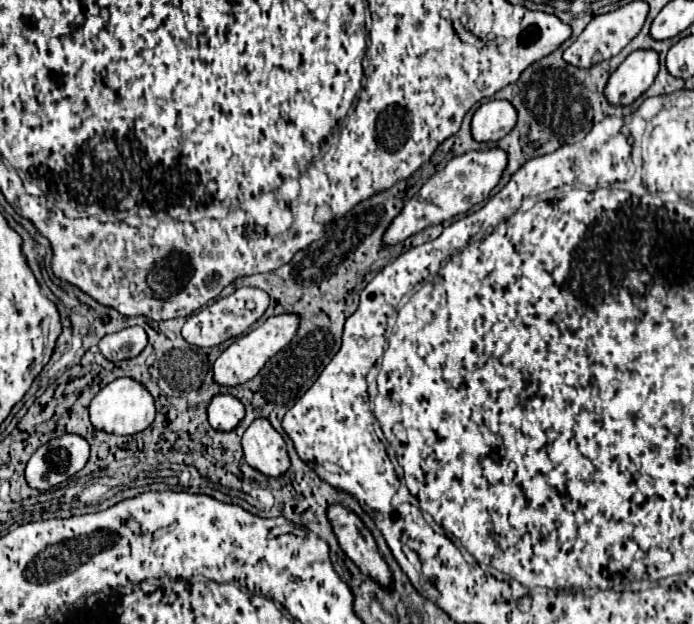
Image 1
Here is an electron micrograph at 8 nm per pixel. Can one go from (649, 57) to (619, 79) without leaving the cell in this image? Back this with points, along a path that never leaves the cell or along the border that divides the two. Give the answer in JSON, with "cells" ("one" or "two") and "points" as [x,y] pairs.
{"cells":"one","points":[[643,69]]}

